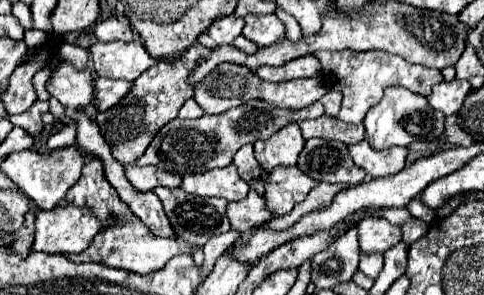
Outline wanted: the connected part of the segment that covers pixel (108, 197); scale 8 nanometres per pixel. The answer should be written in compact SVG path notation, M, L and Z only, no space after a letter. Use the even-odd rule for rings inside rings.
M95 158L83 166L83 174L73 184L71 192L67 192L65 204L89 208L95 212L95 218L103 224L103 228L111 228L111 224L125 224L127 220L137 220L137 216L119 200L117 190L105 180L103 164Z

